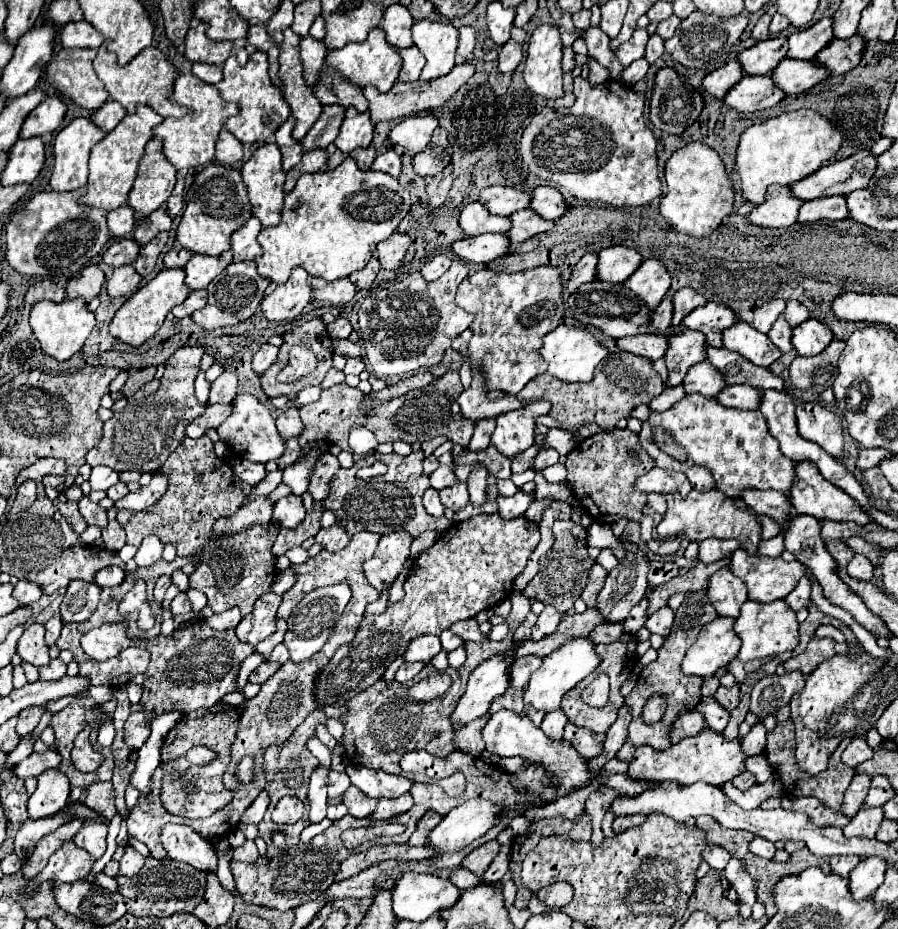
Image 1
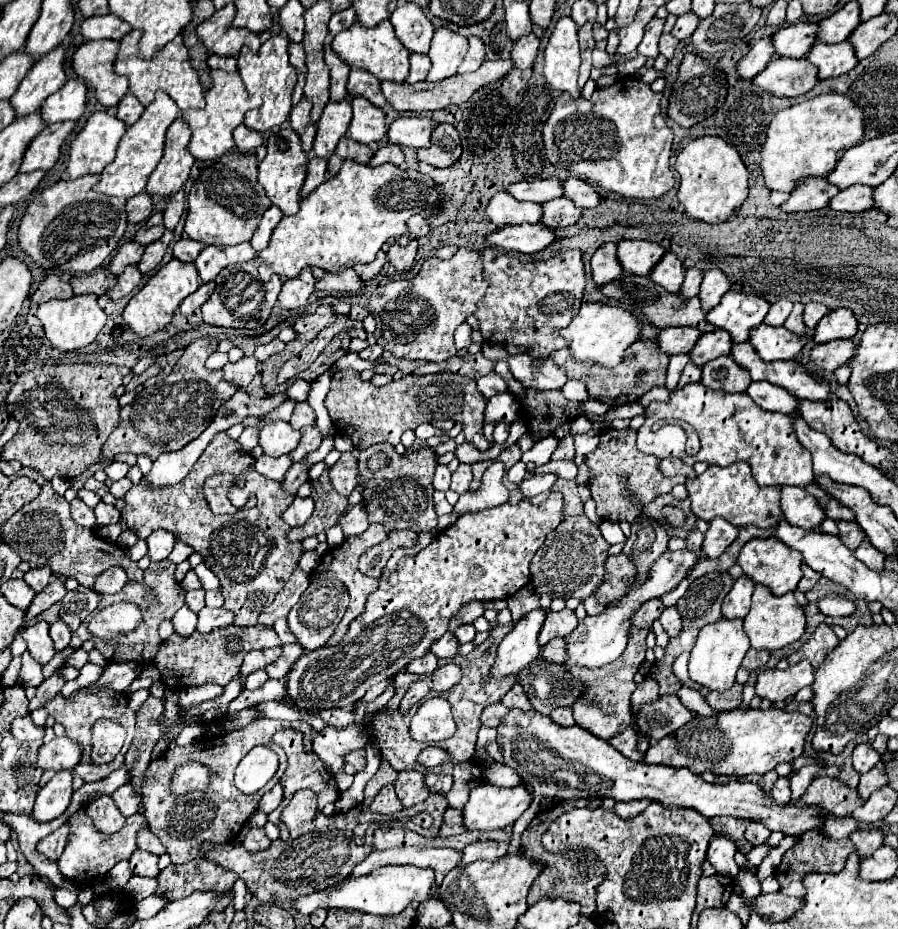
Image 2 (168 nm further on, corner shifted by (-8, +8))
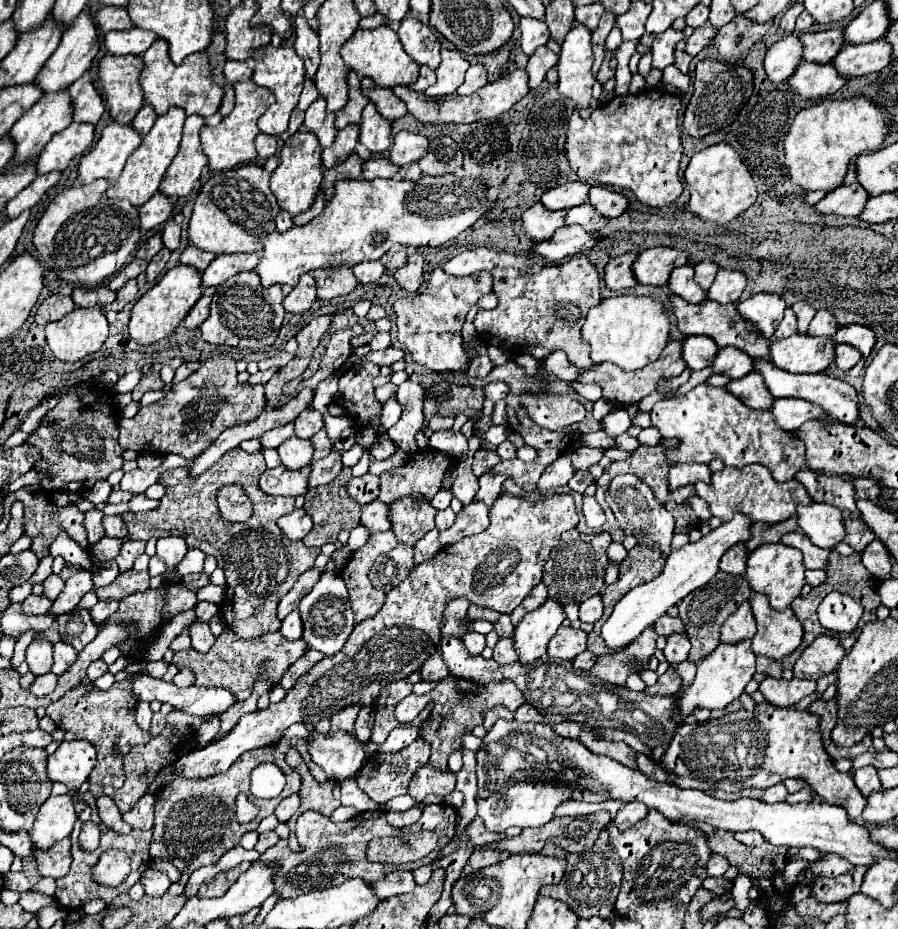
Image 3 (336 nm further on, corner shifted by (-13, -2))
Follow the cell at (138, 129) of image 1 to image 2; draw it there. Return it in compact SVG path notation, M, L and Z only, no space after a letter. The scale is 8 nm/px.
M157 92L155 100L145 108L143 116L127 128L125 136L119 142L117 148L117 158L101 172L101 180L95 184L97 192L107 194L107 196L117 196L117 198L133 198L135 194L143 192L147 186L147 178L155 170L157 162L163 156L163 146L165 146L165 132L171 126L171 122L179 116L177 104L165 94Z

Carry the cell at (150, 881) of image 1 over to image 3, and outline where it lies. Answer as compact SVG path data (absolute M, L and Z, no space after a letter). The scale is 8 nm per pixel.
M242 862L240 866L236 866L236 868L232 868L232 870L226 870L226 872L216 874L212 880L208 880L208 882L204 882L204 884L200 886L198 896L200 896L200 898L216 898L216 896L222 896L222 894L238 880L238 876L240 876L242 872L246 872L248 868L250 868L250 864Z

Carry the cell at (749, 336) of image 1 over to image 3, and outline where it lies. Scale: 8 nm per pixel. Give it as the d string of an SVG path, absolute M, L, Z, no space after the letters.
M792 334L790 338L770 342L770 360L776 368L782 368L786 372L824 372L834 362L834 346L830 338Z

